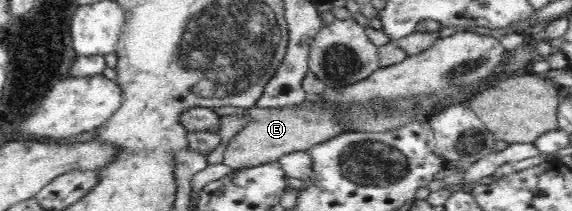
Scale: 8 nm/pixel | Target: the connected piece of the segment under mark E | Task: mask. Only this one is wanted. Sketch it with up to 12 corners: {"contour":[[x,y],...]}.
{"contour":[[303,103],[245,110],[220,161],[256,167],[342,133],[332,110]]}

